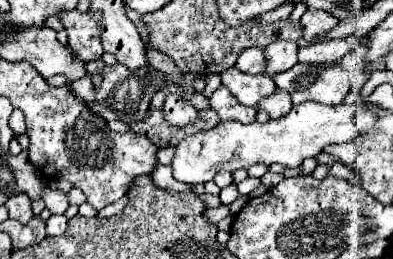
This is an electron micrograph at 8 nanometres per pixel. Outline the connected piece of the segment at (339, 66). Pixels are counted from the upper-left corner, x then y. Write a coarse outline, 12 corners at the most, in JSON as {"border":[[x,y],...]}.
{"border":[[364,43],[332,67],[296,63],[272,77],[294,105],[338,105],[364,77]]}

